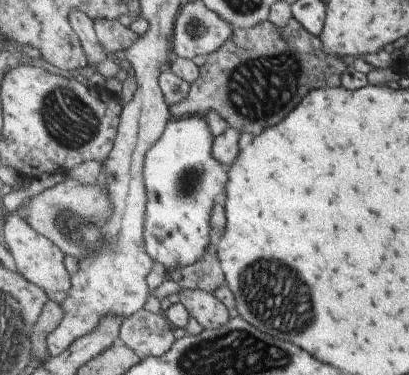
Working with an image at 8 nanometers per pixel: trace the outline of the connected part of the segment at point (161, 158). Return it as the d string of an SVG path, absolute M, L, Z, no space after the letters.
M206 116L172 118L162 138L145 158L145 183L148 204L145 223L146 250L150 258L160 262L166 273L194 266L210 246L212 212L216 202L225 201L230 166L218 162L212 154L215 135Z

